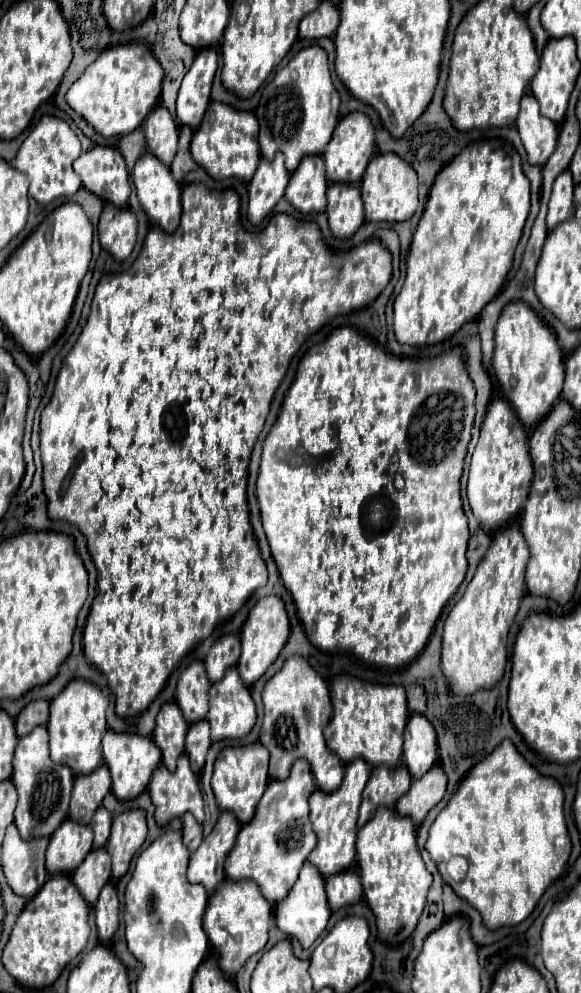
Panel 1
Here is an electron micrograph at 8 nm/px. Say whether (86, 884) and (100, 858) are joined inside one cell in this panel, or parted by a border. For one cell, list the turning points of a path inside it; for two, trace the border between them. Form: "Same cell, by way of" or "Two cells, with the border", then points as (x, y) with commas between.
Same cell, by way of (92, 856)

